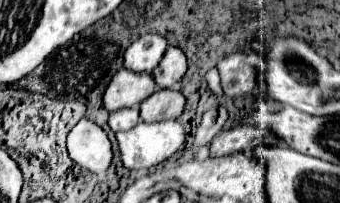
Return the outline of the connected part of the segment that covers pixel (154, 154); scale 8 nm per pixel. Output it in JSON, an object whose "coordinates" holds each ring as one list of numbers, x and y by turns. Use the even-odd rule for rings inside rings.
{"coordinates":[[178,121,138,123,136,129,116,133,118,149,126,169,150,169,170,159,186,139]]}

